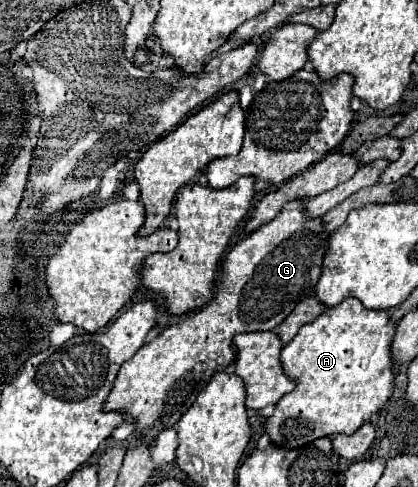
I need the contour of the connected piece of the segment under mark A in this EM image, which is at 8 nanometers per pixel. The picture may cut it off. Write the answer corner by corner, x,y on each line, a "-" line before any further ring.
346,298
338,306
324,310
314,322
302,326
280,354
284,374
292,378
296,386
276,404
274,414
266,420
264,432
270,436
270,444
294,450
324,436
354,434
368,422
370,416
386,404
394,388
394,358
390,352
394,332
396,326
392,326
388,312
366,310
358,298

